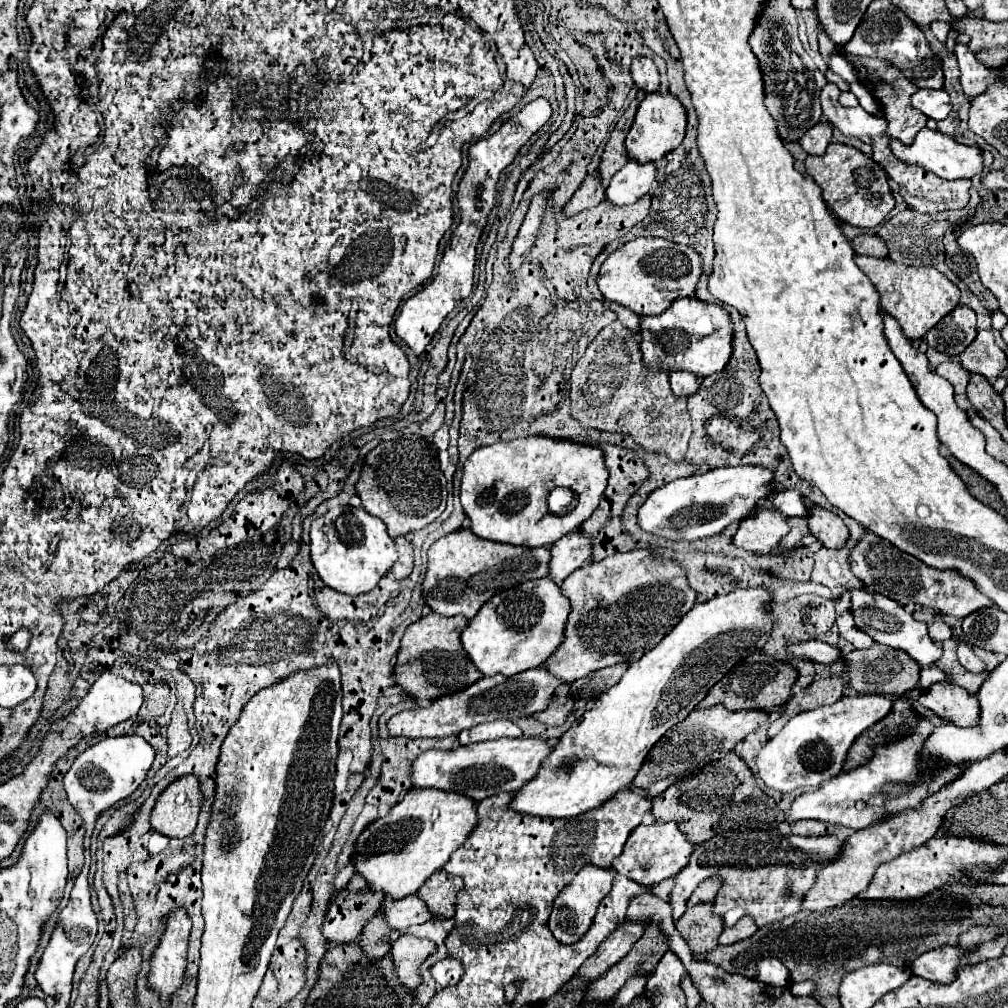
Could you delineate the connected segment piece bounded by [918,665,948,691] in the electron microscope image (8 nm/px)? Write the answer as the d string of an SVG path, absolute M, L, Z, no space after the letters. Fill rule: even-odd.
M930 665L930 667L922 667L920 671L920 683L918 683L918 689L926 689L930 687L932 683L938 683L938 681L948 681L948 677L936 667L936 665Z

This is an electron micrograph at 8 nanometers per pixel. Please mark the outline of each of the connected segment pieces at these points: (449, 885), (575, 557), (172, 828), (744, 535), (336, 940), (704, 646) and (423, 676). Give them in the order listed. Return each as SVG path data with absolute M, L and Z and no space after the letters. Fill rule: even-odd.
M436 871L426 883L418 889L418 897L426 903L430 915L452 919L456 893L462 889L462 879L450 877L444 871Z
M580 531L564 535L554 547L550 547L550 573L548 577L560 585L572 571L582 567L590 559L590 539Z
M192 775L178 777L158 795L150 813L150 825L166 837L186 837L194 831L200 807L202 793L198 779Z
M762 509L754 517L742 519L732 543L752 553L770 553L786 533L786 515L772 509Z
M356 875L350 879L346 891L338 893L330 903L322 925L322 935L330 945L356 941L362 927L378 913L382 895L374 895L364 889L364 879Z
M738 589L728 595L714 597L706 603L696 603L684 619L658 643L652 651L642 655L636 663L628 667L622 679L610 687L610 691L602 693L598 699L590 701L584 707L584 713L578 721L558 739L552 747L550 755L542 761L536 777L524 783L508 803L508 807L520 815L534 815L534 817L554 817L554 819L568 819L582 815L594 807L600 807L608 799L612 799L620 789L628 787L636 777L644 757L652 749L652 745L674 725L678 725L686 715L706 697L710 687L726 675L726 671L744 659L752 651L762 649L766 645L772 621L766 613L768 591L764 589Z
M428 613L416 623L408 625L400 641L400 651L396 655L394 679L396 685L404 689L404 693L416 699L416 703L428 703L428 699L462 691L482 677L480 671L476 671L474 663L470 663L470 657L460 643L460 633L466 623L466 617L442 617L436 613Z

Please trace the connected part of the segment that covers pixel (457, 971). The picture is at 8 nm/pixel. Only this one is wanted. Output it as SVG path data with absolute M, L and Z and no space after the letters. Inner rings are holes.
M442 959L430 967L430 973L436 981L436 987L448 987L458 983L462 975L462 965L456 959Z

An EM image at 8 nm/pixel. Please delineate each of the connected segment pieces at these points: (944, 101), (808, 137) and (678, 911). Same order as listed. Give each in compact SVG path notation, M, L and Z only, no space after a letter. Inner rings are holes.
M918 89L914 95L910 95L910 103L914 109L936 121L946 119L950 113L950 99L944 89Z
M816 123L802 135L800 145L808 155L822 155L830 145L830 141L832 141L832 127L828 123Z
M772 827L768 831L738 831L730 837L718 835L706 843L694 845L688 867L674 877L674 887L670 891L674 921L684 913L686 899L692 895L698 883L710 877L720 877L722 881L712 905L714 915L724 915L728 909L740 907L754 919L758 927L782 921L788 915L796 915L802 911L806 891L816 883L816 873L834 861L844 843L846 839L840 839L838 835L810 839L782 835L778 827Z

